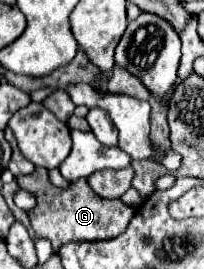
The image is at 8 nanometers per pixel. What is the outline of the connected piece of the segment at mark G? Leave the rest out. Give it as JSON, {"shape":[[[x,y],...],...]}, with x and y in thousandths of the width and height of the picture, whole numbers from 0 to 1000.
{"shape":[[[181,625],[152,654],[93,654],[83,677],[113,706],[142,706],[181,729],[181,766],[162,781],[142,781],[152,840],[181,877],[250,892],[270,937],[289,929],[289,914],[309,914],[309,900],[564,885],[623,848],[642,803],[662,796],[652,773],[603,758],[583,736],[525,743],[525,736],[475,729],[417,662],[348,677],[348,691],[328,706],[309,706],[240,677],[230,632]]]}

